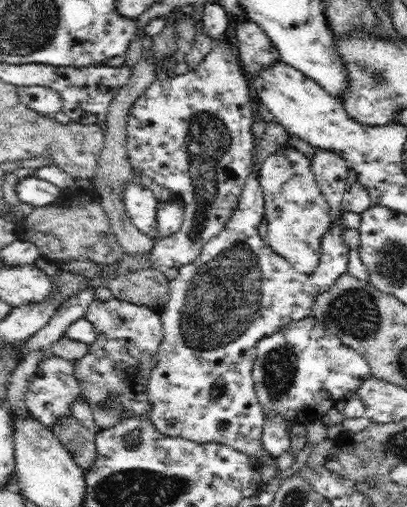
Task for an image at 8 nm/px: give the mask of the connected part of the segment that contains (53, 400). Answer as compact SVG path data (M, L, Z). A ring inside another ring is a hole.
M53 354L51 357L45 357L39 363L39 368L35 371L33 379L29 379L25 393L27 410L33 418L40 421L45 427L52 428L59 419L72 416L71 407L78 400L86 399L82 395L81 388L79 388L78 380L74 377L77 363L77 360L67 361Z

